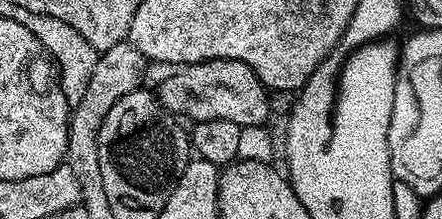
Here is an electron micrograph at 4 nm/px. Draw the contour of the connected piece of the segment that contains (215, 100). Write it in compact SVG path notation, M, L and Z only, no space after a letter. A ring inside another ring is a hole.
M208 59L202 63L186 63L174 75L169 75L161 83L161 88L156 88L155 94L161 101L161 106L174 117L186 115L193 123L203 121L235 121L240 127L259 126L268 124L270 92L259 81L259 77L243 61L230 59Z

